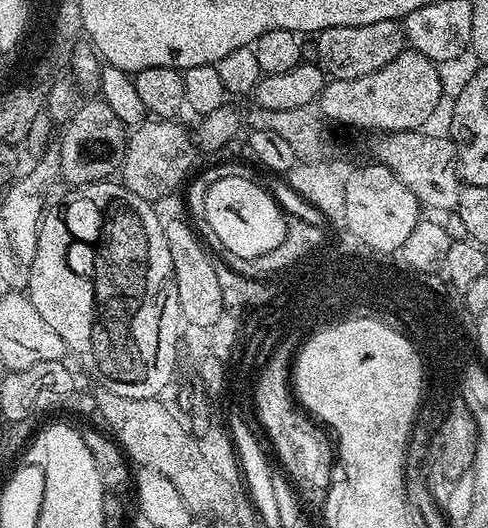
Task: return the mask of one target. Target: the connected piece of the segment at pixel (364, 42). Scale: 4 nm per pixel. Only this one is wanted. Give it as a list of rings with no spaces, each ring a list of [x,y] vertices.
[[[382,21],[381,23],[365,23],[361,27],[329,27],[314,38],[315,53],[318,64],[328,78],[336,81],[352,81],[361,79],[361,75],[373,75],[373,71],[381,71],[385,63],[393,63],[397,55],[405,52],[403,26],[399,21]]]

